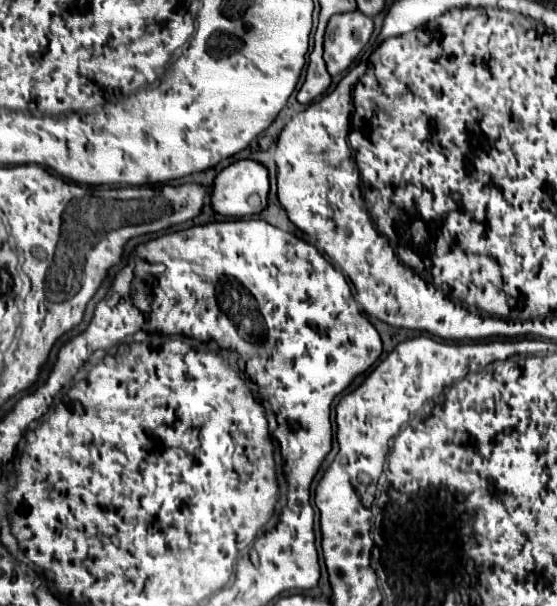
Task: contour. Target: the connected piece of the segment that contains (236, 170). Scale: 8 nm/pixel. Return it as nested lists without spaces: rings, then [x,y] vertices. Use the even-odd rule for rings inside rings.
[[[239,160],[223,168],[215,176],[211,188],[211,208],[221,216],[233,216],[233,218],[255,216],[267,206],[267,192],[269,192],[267,168],[255,160]]]

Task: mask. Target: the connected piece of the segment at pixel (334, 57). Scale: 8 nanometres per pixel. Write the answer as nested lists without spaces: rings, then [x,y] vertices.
[[[359,10],[335,14],[325,30],[325,64],[331,76],[341,74],[357,58],[373,32],[373,20]]]

